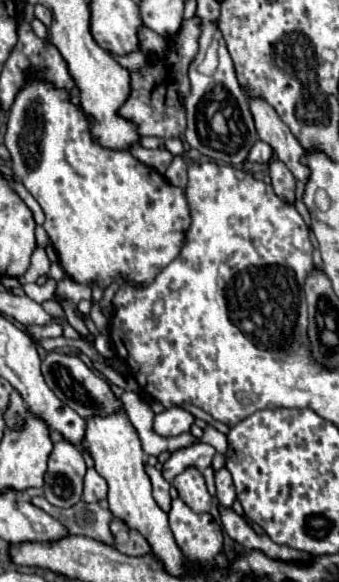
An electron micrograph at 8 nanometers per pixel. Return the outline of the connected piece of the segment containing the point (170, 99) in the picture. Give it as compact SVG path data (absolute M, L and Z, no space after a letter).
M194 17L184 21L178 35L170 41L170 51L166 59L152 63L142 73L132 73L132 95L120 109L120 115L134 121L138 125L138 133L142 137L178 137L186 129L186 115L182 101L190 91L188 83L188 65L198 51L198 35L200 21Z

